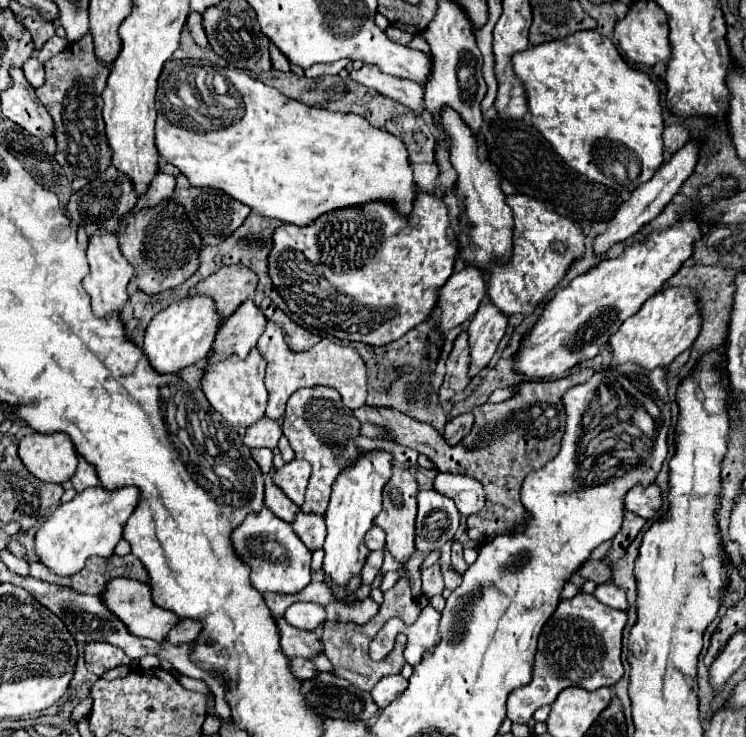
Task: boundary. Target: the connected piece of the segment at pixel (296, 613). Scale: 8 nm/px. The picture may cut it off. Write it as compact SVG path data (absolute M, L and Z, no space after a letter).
M295 602L287 608L285 620L303 630L315 630L325 620L323 606L312 602Z

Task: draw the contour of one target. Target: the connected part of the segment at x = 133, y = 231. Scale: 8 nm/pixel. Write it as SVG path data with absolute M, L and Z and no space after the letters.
M171 200L161 202L155 208L143 208L135 216L121 220L119 246L127 262L135 268L131 282L145 294L159 294L183 284L199 266L197 252L201 248L201 238L193 230L183 208Z

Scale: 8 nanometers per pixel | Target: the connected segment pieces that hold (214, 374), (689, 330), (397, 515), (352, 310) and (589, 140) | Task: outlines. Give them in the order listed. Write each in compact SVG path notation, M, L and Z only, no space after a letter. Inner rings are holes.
M251 350L251 354L245 360L231 356L221 364L207 366L207 374L203 378L203 392L211 402L213 410L219 412L223 420L227 420L231 426L249 428L251 424L255 424L265 416L265 408L269 402L267 400L269 392L263 384L263 378L265 378L265 360L259 356L257 350Z
M665 288L663 294L651 296L641 310L627 318L621 328L609 338L611 346L611 368L633 362L645 370L667 368L681 352L685 352L699 334L701 318L697 310L697 294L691 288Z
M393 468L393 476L387 482L385 490L383 490L383 510L381 514L375 518L375 524L385 530L387 534L387 550L393 554L393 558L399 564L407 564L407 560L413 556L415 552L415 518L417 518L417 480L411 472L401 470L401 468Z
M417 192L417 198L413 202L413 210L407 216L399 214L397 208L393 208L393 204L379 200L379 202L369 202L369 204L357 206L357 208L339 208L339 210L333 210L333 212L325 212L323 216L319 216L315 222L311 222L307 226L281 224L273 232L273 246L271 246L271 252L269 252L269 276L271 276L271 282L273 282L275 290L279 292L279 296L289 306L289 310L297 318L301 318L309 328L315 328L317 332L323 332L325 336L335 336L335 338L341 338L341 340L357 340L357 342L365 342L369 346L383 346L383 344L389 344L393 340L401 338L405 332L409 332L411 328L421 324L431 314L431 310L437 304L437 290L447 282L447 278L453 272L457 252L459 252L457 238L451 230L447 204L435 192Z
M585 30L563 40L531 46L513 56L513 68L517 78L525 84L533 126L543 134L567 166L617 192L633 192L637 186L651 180L663 162L661 134L665 126L659 88L647 74L629 68L609 38L597 30Z

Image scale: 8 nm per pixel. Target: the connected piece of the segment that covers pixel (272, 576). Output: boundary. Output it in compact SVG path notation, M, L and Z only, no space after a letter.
M261 508L261 512L249 514L233 532L231 544L235 554L251 568L251 586L263 592L285 592L293 594L303 590L311 580L311 552L297 538L291 524L285 520L277 520L269 508Z

